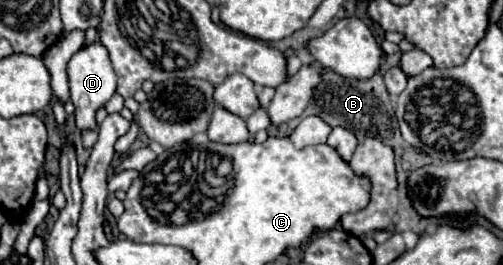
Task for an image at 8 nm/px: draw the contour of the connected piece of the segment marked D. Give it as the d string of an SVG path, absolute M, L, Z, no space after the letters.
M95 41L81 47L67 63L67 75L69 75L69 85L71 85L71 101L75 105L77 127L91 129L95 127L95 111L111 99L117 87L117 77L115 77L115 71L111 69L111 59L107 57L107 49L103 49L103 43Z

